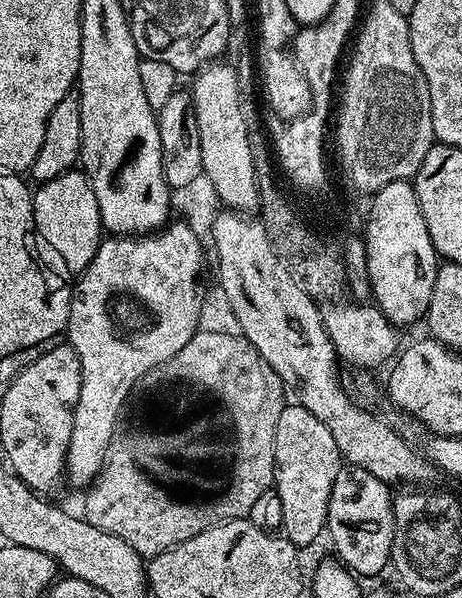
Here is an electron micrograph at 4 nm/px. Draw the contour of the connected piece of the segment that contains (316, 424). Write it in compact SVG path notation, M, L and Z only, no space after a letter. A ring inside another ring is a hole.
M286 405L275 429L275 465L273 481L283 504L280 530L294 547L304 549L326 534L331 485L343 466L339 445L335 445L331 429L315 413L300 405Z

